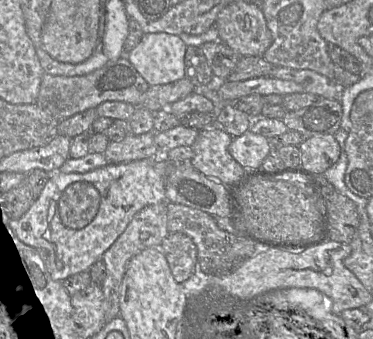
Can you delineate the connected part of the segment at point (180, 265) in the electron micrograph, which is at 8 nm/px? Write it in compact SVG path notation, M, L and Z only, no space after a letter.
M169 233L160 249L166 257L171 273L179 284L186 283L197 271L197 247L184 233Z

